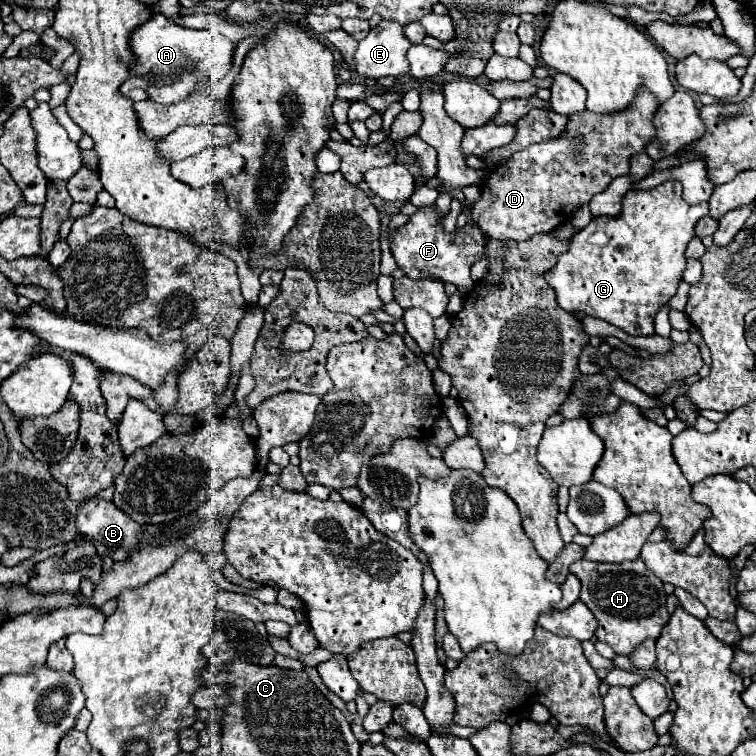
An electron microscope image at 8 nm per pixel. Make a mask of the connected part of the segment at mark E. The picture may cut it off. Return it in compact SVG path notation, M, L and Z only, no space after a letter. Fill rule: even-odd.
M381 21L373 27L363 41L359 41L355 49L355 71L363 77L385 77L395 75L401 77L409 71L409 63L405 59L405 51L411 43L405 39L405 33L399 23Z

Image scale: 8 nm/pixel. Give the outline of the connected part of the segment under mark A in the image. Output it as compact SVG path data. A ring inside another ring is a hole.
M159 11L149 19L149 23L137 27L133 31L133 53L137 55L137 67L133 67L135 75L153 73L149 99L167 105L185 99L203 79L219 81L231 69L233 59L233 45L221 33L213 31L197 31L185 29L175 21L163 17Z

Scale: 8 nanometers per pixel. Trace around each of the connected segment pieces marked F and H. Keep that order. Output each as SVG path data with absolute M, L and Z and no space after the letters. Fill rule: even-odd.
M423 207L417 211L417 215L411 215L407 225L397 229L397 235L391 245L393 257L399 267L403 267L405 275L413 279L421 277L437 277L445 283L457 285L457 289L467 295L471 291L471 275L469 267L483 257L485 251L485 239L483 233L477 227L465 225L465 233L445 233L439 227L437 209L435 207Z
M581 559L573 563L569 571L577 575L577 579L581 581L581 601L589 607L589 611L599 621L595 637L603 643L607 641L607 645L617 655L631 655L645 639L657 639L661 635L663 625L669 621L669 611L665 607L667 593L663 591L661 579L657 579L657 575L653 575L653 571L649 571L641 559L625 561L625 563L595 563L595 561Z

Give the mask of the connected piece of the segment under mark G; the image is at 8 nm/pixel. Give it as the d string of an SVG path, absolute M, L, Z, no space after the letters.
M665 181L663 185L657 185L653 189L633 189L633 191L627 191L627 195L623 197L623 207L621 207L621 213L617 217L593 217L591 223L577 231L569 243L569 249L565 253L561 253L557 257L557 265L553 269L549 269L545 273L545 279L547 283L555 289L557 293L557 303L559 307L563 307L565 311L569 313L575 313L575 311L583 311L585 315L591 315L591 317L599 317L599 319L605 319L607 323L623 329L625 333L629 335L653 335L653 321L655 321L655 315L659 311L659 307L667 305L667 301L675 295L677 291L677 285L681 281L681 273L685 271L685 247L687 243L695 237L695 223L709 213L709 203L697 203L697 205L689 205L681 199L681 183L679 181Z

